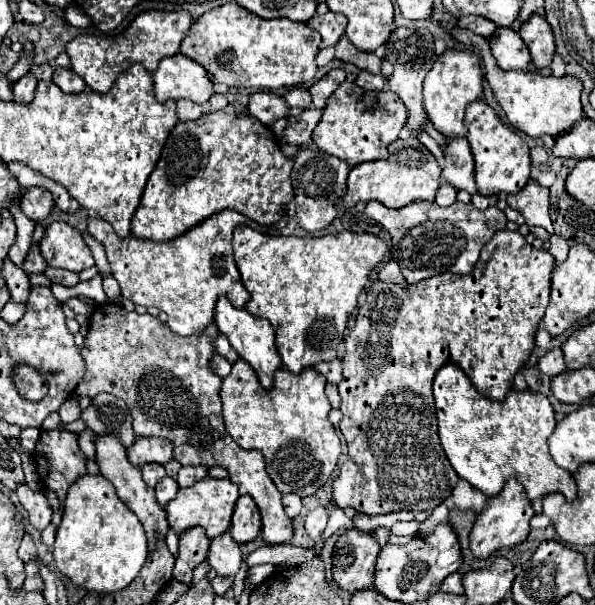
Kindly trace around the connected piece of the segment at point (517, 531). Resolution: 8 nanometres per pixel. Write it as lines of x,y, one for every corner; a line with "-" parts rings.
509,478
503,486
503,490
497,494
497,496
491,496
487,498
485,502
485,508
477,514
477,520
475,520
475,526
471,530
471,550
477,558
487,558
491,552
495,552
497,548
511,548
511,546
517,546
521,544
531,526
529,526
529,520
535,516
535,510
533,510
533,504
531,500
527,498
525,494
525,488
521,484
517,484
517,480

